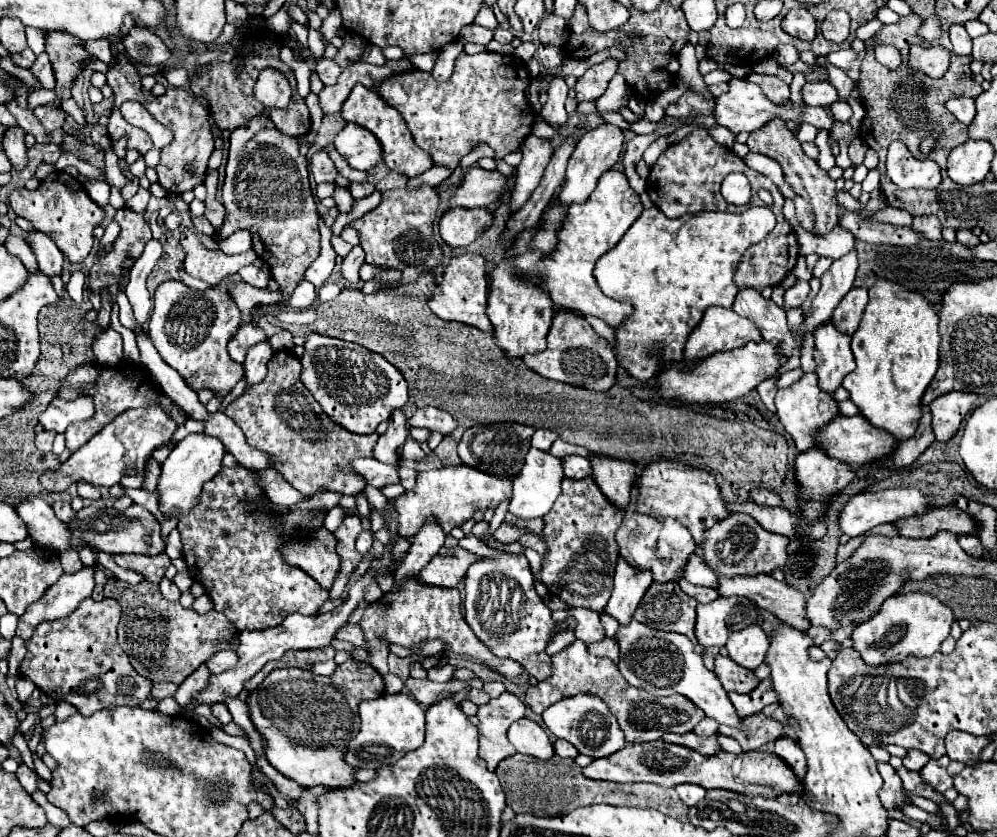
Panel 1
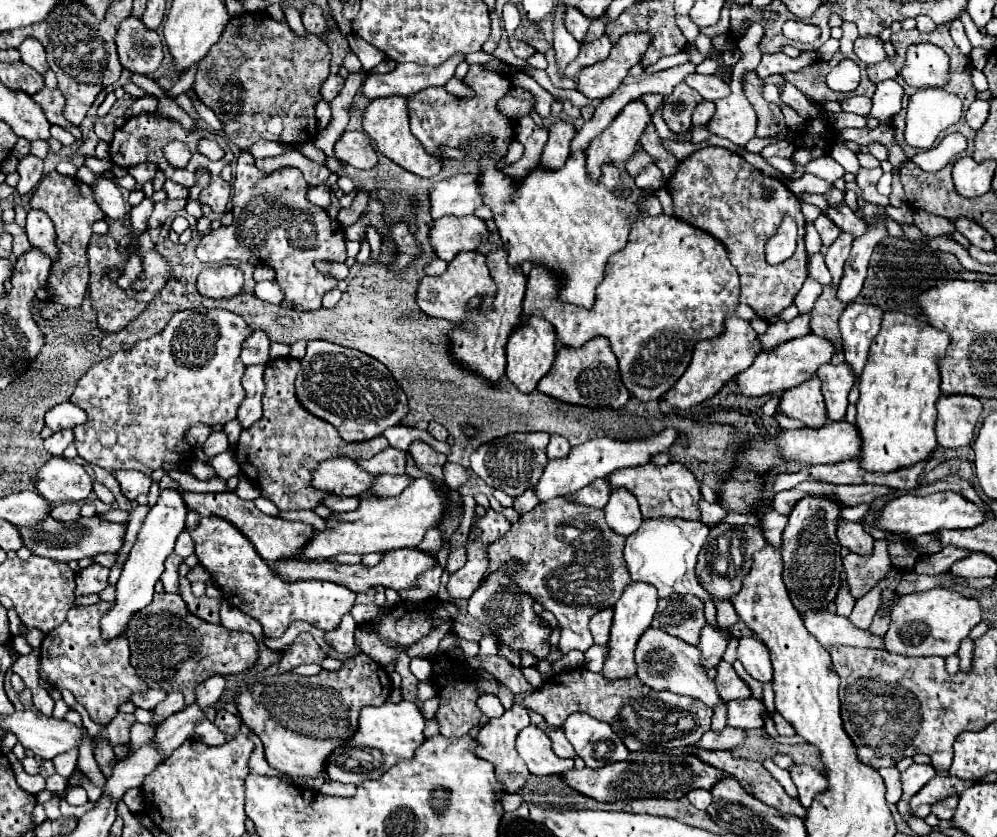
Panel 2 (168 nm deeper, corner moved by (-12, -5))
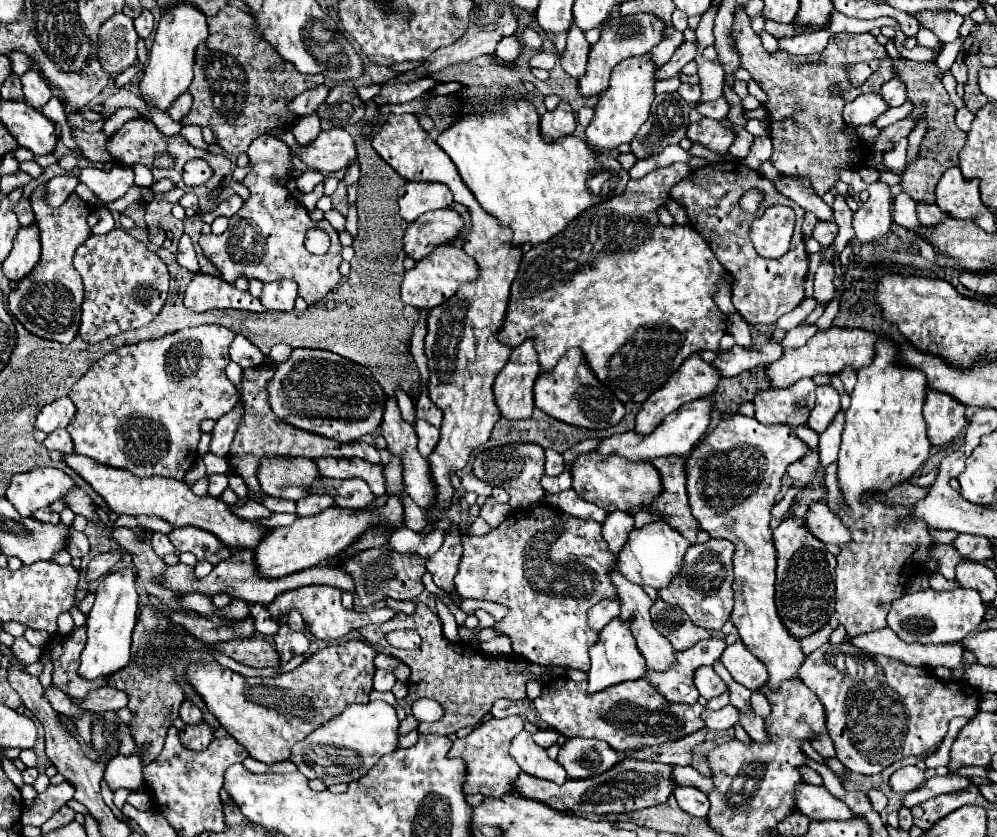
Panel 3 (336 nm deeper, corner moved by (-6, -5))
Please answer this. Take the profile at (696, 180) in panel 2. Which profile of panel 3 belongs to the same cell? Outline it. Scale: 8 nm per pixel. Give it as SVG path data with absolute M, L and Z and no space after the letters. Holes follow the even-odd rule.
M727 160L693 170L687 178L683 178L671 188L671 198L685 208L691 226L709 242L717 260L721 260L725 270L735 278L731 290L733 304L749 324L777 322L785 312L791 312L803 300L803 280L807 276L807 264L809 264L801 236L801 222L805 210L799 204L793 204L793 200L781 196L781 192L777 192L773 182L769 182L765 176L761 176L759 172L747 168L737 160ZM749 188L759 188L765 192L765 199L754 217L760 217L769 204L775 202L791 206L797 214L791 248L781 260L761 260L761 256L755 254L755 248L749 240L753 216L745 214L739 208L739 198Z

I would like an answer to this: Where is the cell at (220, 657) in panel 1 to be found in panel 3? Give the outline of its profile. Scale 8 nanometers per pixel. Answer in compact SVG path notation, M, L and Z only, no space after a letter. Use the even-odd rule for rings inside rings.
M185 700L185 702L181 704L179 714L181 714L181 720L183 720L185 724L197 724L197 722L203 720L203 712L201 712L191 700Z

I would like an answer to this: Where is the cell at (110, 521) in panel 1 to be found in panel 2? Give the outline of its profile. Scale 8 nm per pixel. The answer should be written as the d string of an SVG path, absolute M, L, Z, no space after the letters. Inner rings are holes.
M47 516L39 526L17 526L23 546L29 548L35 556L43 556L55 562L71 562L71 560L81 560L81 558L91 558L97 554L113 552L117 554L123 546L125 538L125 526L121 524L111 524L105 520L99 520L97 516L93 518L79 518L75 522L61 524Z

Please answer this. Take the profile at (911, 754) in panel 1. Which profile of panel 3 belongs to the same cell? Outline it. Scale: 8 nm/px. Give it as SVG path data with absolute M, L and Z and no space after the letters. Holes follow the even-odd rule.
M903 766L903 768L895 770L889 778L889 786L897 794L909 794L909 792L917 790L923 782L925 782L923 770L919 770L917 766Z

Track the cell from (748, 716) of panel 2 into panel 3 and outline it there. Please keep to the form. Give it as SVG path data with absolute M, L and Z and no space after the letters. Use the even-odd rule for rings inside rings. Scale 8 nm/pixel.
M727 704L725 708L721 708L717 712L705 710L701 714L701 718L703 718L705 726L711 728L711 730L727 730L727 728L733 728L739 722L739 710L733 704Z

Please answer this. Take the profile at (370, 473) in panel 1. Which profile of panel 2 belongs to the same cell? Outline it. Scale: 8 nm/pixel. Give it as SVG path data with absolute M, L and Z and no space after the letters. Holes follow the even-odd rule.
M329 458L313 470L311 486L335 496L357 496L367 492L367 480L371 478L373 474L363 472L349 458Z

